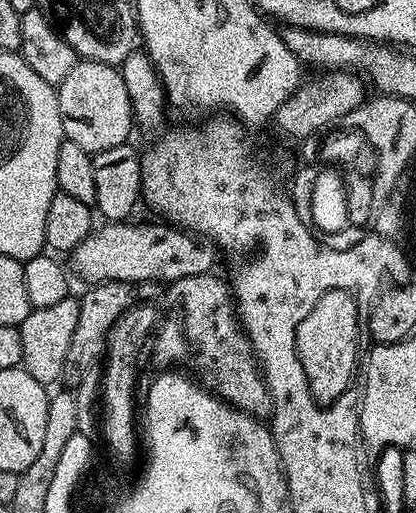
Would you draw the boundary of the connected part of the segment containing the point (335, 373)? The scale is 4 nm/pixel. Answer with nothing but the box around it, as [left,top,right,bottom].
[296,290,362,405]

